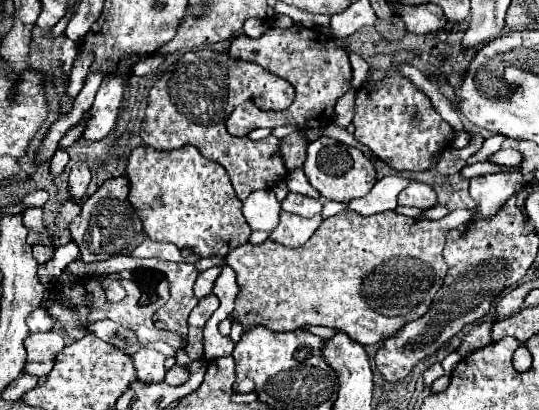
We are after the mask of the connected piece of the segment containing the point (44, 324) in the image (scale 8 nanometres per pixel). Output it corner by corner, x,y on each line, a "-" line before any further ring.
43,305
37,307
37,309
29,315
27,325
29,325
29,331
31,331
31,333
45,333
45,331
51,331
51,329
53,329
53,321
51,321
51,317
47,315
47,311
43,309

